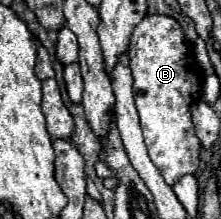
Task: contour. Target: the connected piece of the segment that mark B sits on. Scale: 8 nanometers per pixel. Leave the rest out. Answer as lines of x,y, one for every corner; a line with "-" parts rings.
145,16
133,30
129,42
129,66
133,72
133,94
145,146
151,162
159,168
167,184
175,184
185,174
195,174
199,166
199,138
195,134
189,106
199,100
203,70
183,40
179,24
171,16

